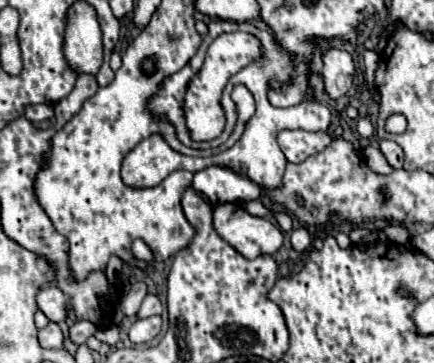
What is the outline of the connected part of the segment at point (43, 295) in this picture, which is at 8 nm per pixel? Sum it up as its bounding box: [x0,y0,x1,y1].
[38,285,68,323]

